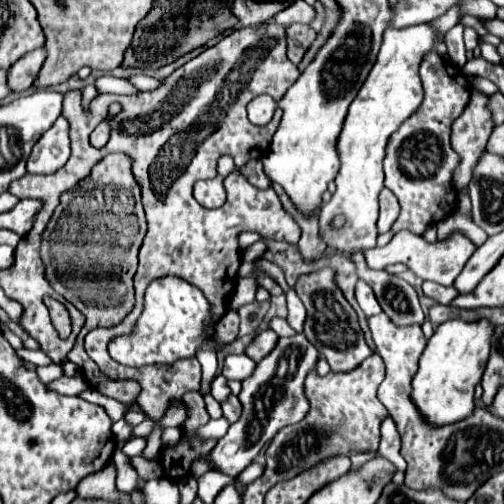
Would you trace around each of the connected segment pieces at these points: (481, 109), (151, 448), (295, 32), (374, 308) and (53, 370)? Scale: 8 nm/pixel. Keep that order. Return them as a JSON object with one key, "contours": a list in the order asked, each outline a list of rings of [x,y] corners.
{"contours":[[[[476,89],[471,90],[470,101],[465,111],[451,127],[450,141],[453,149],[461,155],[461,163],[455,169],[455,187],[461,189],[469,183],[477,159],[487,151],[489,135],[495,127],[491,111],[487,109],[488,96]]],[[[155,425],[155,427],[153,427],[153,431],[145,437],[147,447],[143,449],[141,457],[149,459],[149,461],[155,461],[155,457],[157,457],[157,455],[159,455],[159,451],[161,451],[161,435],[163,435],[163,427]]],[[[289,25],[287,27],[287,55],[289,59],[299,65],[303,53],[315,39],[315,31],[309,25]]],[[[359,279],[357,285],[355,285],[355,299],[357,299],[359,307],[363,309],[363,313],[367,317],[373,317],[373,315],[379,315],[381,313],[381,307],[379,307],[379,303],[375,299],[373,289],[363,279]]],[[[51,363],[51,365],[45,365],[45,367],[37,367],[35,373],[39,375],[39,379],[41,379],[43,383],[51,383],[51,381],[55,381],[57,377],[63,375],[63,369],[61,369],[59,365]]]]}

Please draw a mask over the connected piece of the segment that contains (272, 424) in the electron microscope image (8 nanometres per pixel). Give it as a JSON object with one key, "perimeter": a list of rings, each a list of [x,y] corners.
{"perimeter":[[[297,333],[293,337],[281,337],[275,349],[257,363],[253,375],[243,381],[243,389],[239,393],[239,401],[243,405],[241,419],[235,421],[227,435],[219,439],[215,449],[209,455],[209,461],[217,465],[223,473],[237,477],[245,467],[253,463],[259,451],[271,443],[273,435],[281,427],[299,423],[309,413],[309,399],[305,397],[305,377],[311,369],[315,369],[319,359],[319,351],[307,341],[305,333]]]}

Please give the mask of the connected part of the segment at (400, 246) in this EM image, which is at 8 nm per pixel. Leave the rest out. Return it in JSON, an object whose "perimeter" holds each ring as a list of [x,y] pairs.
{"perimeter":[[[399,231],[399,233],[395,233],[395,237],[391,239],[389,245],[365,249],[361,253],[365,255],[365,263],[369,269],[385,269],[387,265],[393,265],[393,263],[405,263],[423,281],[433,281],[433,283],[451,287],[455,283],[457,275],[463,271],[467,259],[473,255],[473,251],[475,251],[475,245],[469,239],[465,239],[463,235],[453,235],[447,241],[427,243],[423,237],[417,237],[409,231]]]}

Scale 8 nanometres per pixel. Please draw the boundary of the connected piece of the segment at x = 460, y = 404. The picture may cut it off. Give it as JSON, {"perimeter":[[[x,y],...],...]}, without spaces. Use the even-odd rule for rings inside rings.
{"perimeter":[[[451,319],[441,323],[433,337],[429,339],[421,359],[419,371],[413,379],[413,403],[425,415],[431,425],[447,425],[461,421],[473,413],[473,391],[483,377],[489,351],[491,337],[495,325],[489,321],[463,321]]]}

